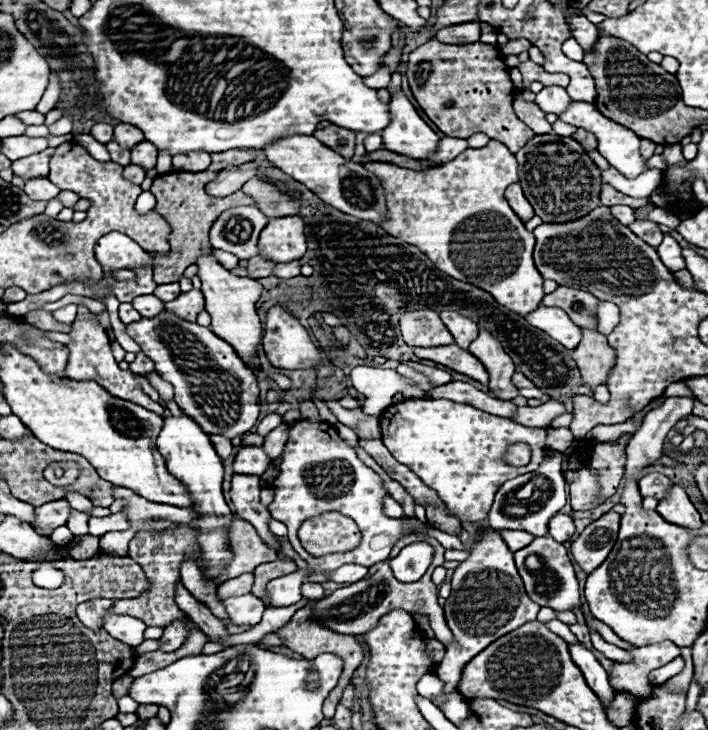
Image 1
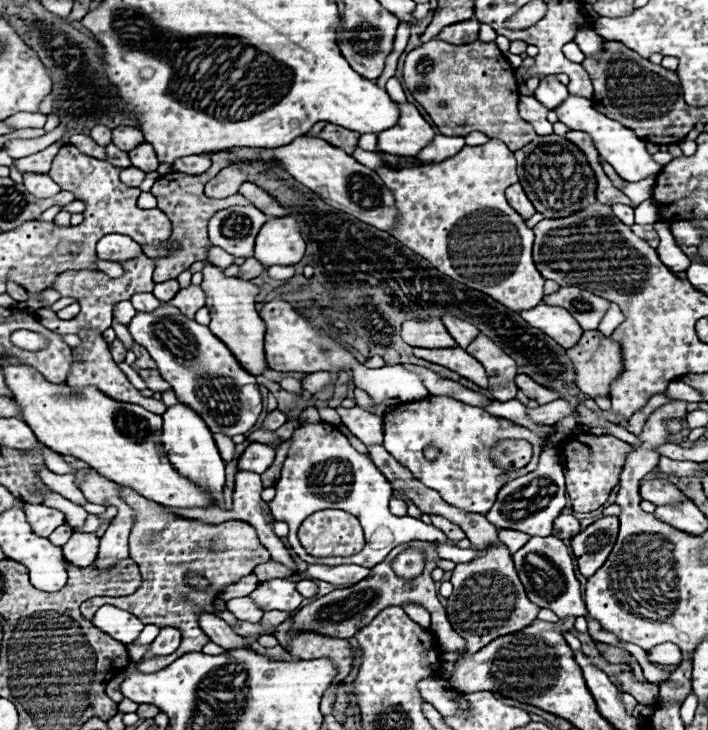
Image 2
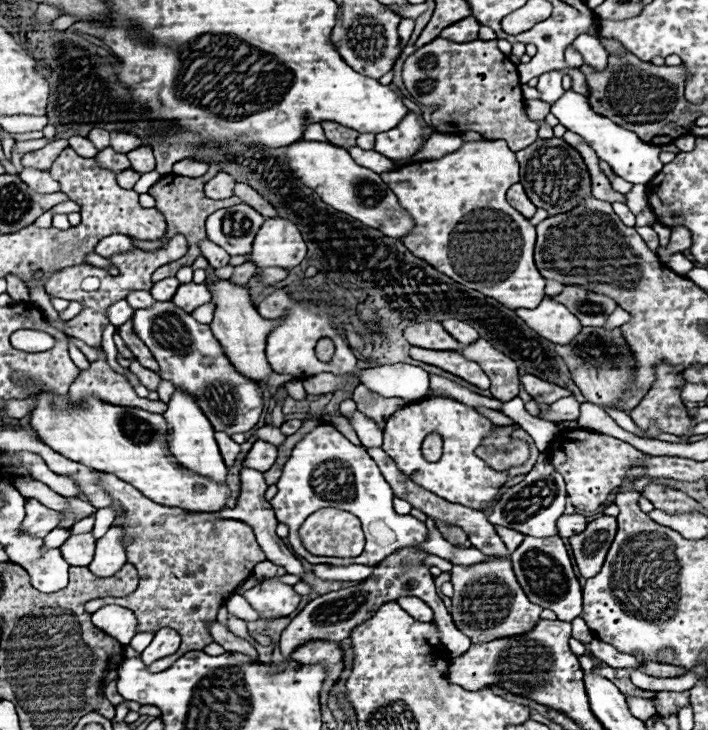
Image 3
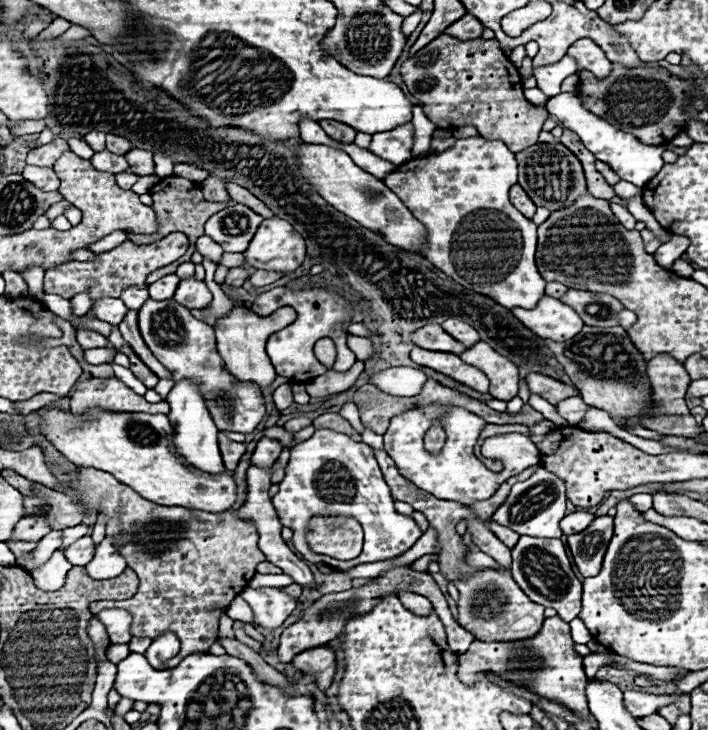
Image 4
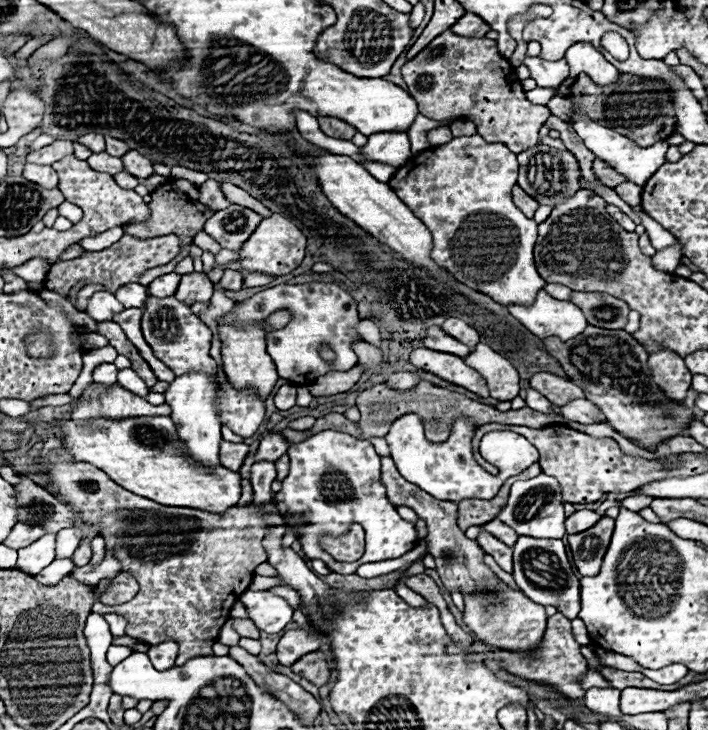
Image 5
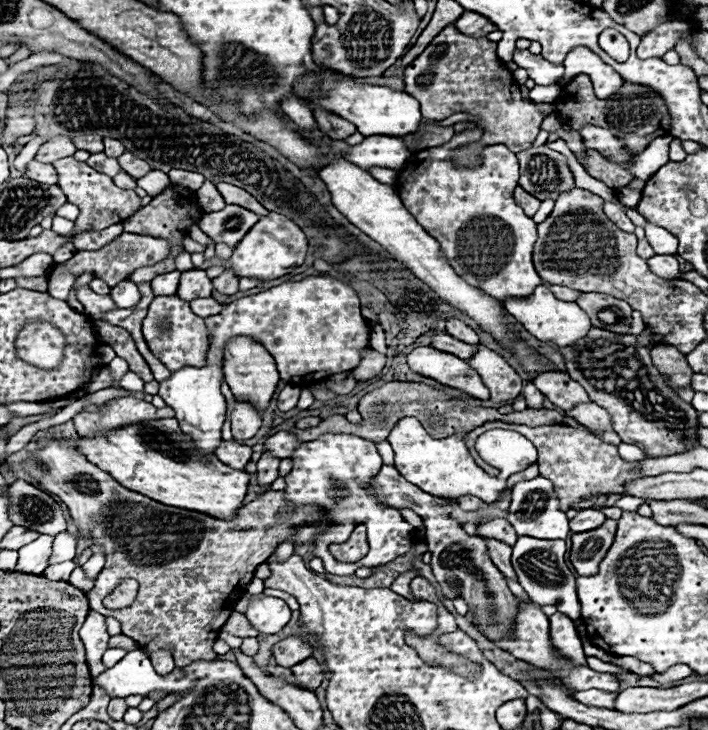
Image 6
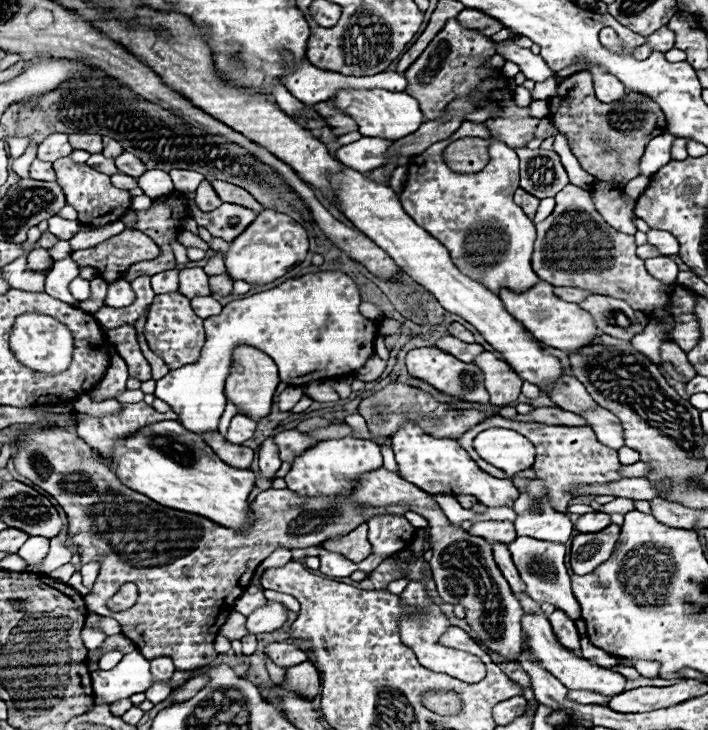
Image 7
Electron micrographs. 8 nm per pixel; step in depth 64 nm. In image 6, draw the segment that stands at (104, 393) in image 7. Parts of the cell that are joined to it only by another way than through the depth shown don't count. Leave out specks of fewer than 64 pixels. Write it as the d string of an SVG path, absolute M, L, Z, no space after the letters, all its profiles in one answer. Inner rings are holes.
M114 358L110 364L108 364L108 370L110 370L110 374L112 374L112 386L114 388L118 388L118 384L120 384L120 380L122 380L122 376L128 372L128 364L122 360L122 358Z

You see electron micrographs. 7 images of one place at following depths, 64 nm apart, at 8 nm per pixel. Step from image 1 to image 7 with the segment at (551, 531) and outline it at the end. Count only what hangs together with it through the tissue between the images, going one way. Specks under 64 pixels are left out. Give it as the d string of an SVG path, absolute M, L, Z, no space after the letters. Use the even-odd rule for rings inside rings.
M594 512L594 514L584 514L578 518L576 522L576 530L578 532L602 532L602 528L606 528L610 524L610 516L602 514L602 512Z

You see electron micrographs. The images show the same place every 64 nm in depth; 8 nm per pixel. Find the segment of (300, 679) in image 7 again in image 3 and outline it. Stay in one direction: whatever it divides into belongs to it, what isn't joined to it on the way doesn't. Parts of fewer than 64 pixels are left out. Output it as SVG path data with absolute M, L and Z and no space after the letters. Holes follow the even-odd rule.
M316 640L310 644L302 644L302 648L294 650L292 660L296 660L300 666L304 664L320 664L326 670L326 678L322 682L322 700L328 698L330 688L334 686L334 682L338 680L340 672L342 672L342 650L338 646L338 642L324 642L324 640Z

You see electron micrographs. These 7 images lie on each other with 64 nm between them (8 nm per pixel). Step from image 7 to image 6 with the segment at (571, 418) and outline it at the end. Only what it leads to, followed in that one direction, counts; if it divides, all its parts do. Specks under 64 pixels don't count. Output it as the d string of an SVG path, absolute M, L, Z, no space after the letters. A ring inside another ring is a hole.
M388 382L388 384L384 384L382 388L366 394L358 402L358 412L362 414L364 422L358 426L356 434L366 438L366 440L374 440L374 442L386 440L388 434L392 432L392 428L398 424L398 420L402 420L406 416L418 418L432 438L446 438L446 436L452 436L456 432L470 432L470 428L476 428L478 424L484 424L484 422L490 422L490 420L506 420L506 422L514 422L514 424L518 422L518 424L528 426L541 426L562 424L568 418L565 413L562 414L558 410L548 410L548 408L540 408L540 410L526 408L524 412L500 414L494 408L468 406L462 400L446 400L446 404L444 404L444 396L440 398L438 390L432 390L424 384L414 384L414 382Z

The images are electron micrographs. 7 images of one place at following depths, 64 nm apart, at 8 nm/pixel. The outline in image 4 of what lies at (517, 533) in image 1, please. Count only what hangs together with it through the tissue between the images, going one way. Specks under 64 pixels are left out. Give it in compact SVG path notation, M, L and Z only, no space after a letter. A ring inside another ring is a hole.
M490 522L488 524L488 528L508 546L508 548L514 548L514 544L518 542L518 534L514 532L514 530L510 530L510 528L506 528L506 526L500 526L498 522Z

